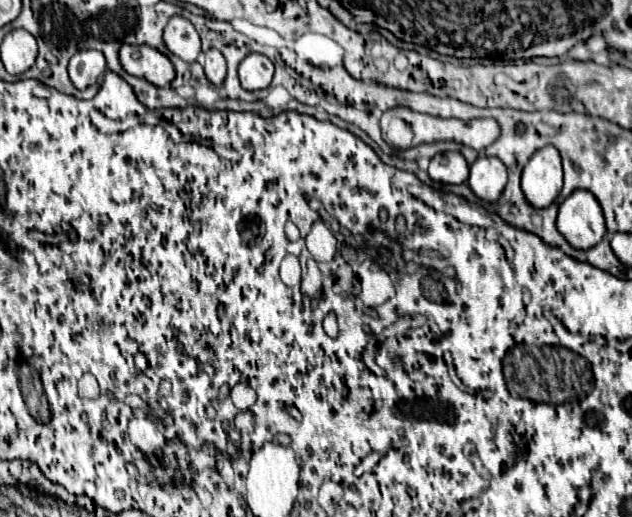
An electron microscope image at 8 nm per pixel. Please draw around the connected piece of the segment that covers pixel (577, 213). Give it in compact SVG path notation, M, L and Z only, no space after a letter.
M585 189L573 191L559 205L557 229L575 249L597 245L605 237L605 215L597 197Z

